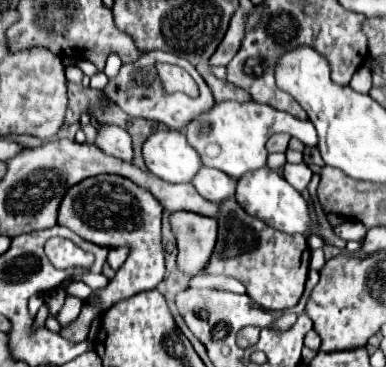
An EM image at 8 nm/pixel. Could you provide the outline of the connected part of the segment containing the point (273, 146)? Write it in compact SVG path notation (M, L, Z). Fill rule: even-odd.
M288 134L272 136L272 138L266 142L266 150L268 150L268 152L284 152L284 150L288 148L288 140L290 140Z

